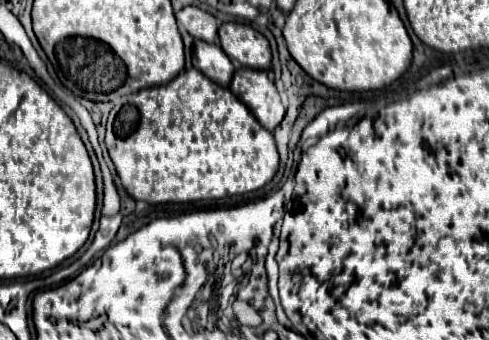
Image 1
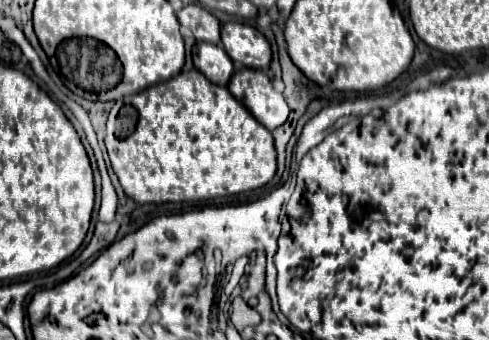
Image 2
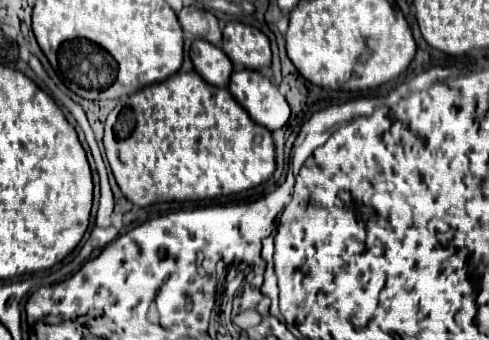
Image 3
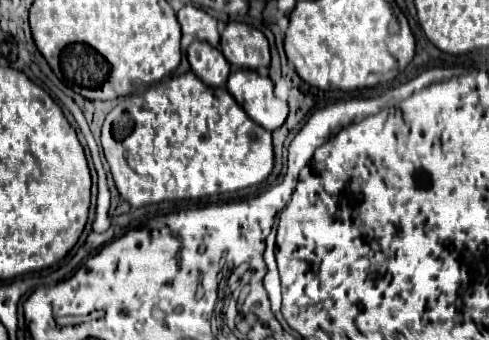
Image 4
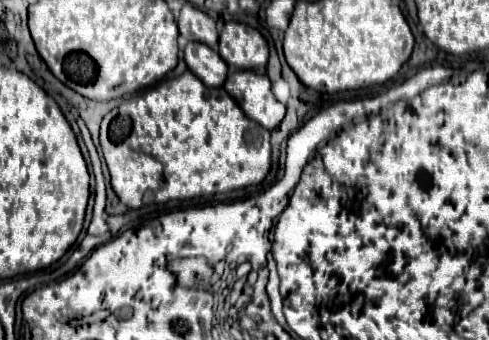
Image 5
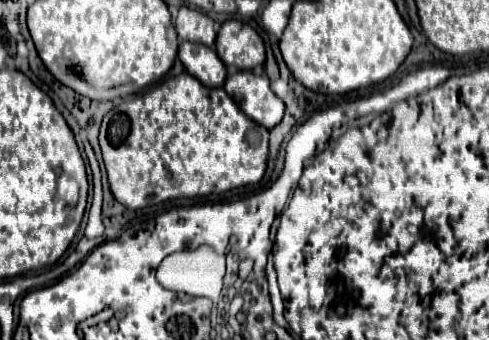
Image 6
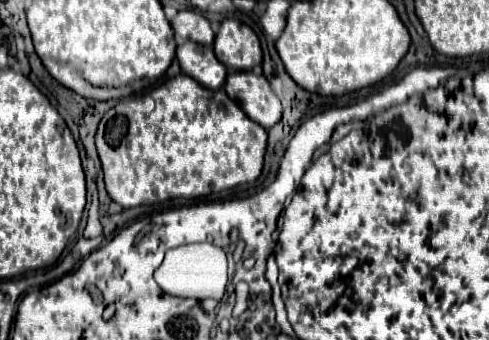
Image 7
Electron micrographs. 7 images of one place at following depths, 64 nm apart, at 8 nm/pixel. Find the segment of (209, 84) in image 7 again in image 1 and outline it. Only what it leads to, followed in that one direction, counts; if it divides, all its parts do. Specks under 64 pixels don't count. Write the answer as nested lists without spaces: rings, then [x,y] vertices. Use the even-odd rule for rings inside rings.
[[[196,40],[192,64],[194,64],[194,68],[204,72],[212,82],[216,82],[220,86],[228,86],[234,76],[232,62],[228,60],[228,56],[224,56],[222,48],[216,44]]]

